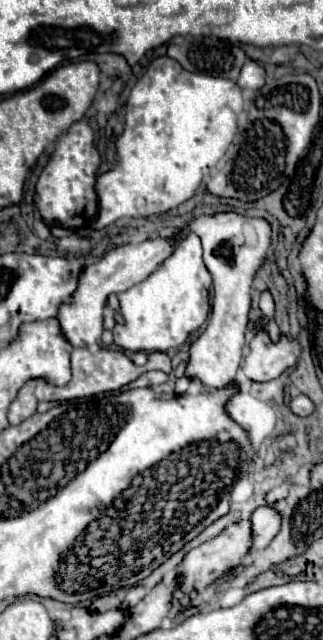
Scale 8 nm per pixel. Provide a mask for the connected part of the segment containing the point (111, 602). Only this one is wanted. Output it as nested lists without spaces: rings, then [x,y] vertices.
[[[105,595],[105,597],[101,597],[101,599],[95,599],[91,605],[89,605],[89,609],[91,611],[109,611],[109,609],[117,609],[121,603],[119,603],[119,599],[115,597],[115,595]]]

